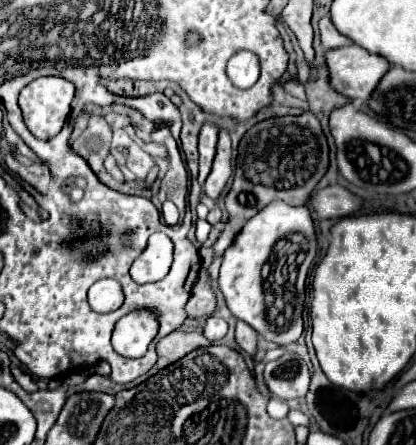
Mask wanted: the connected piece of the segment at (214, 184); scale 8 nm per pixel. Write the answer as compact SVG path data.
M221 131L219 133L219 143L217 143L217 155L215 155L215 161L213 161L213 169L203 185L207 197L211 199L219 199L225 191L225 185L233 173L233 165L231 165L231 139L227 135L227 131Z

